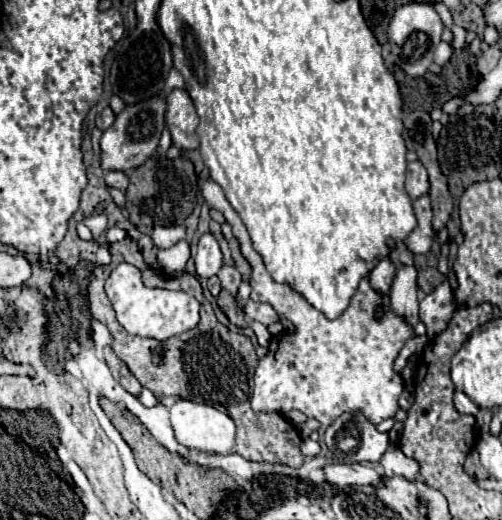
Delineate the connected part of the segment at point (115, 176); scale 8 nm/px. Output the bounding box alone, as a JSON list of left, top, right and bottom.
[104,170,128,188]

